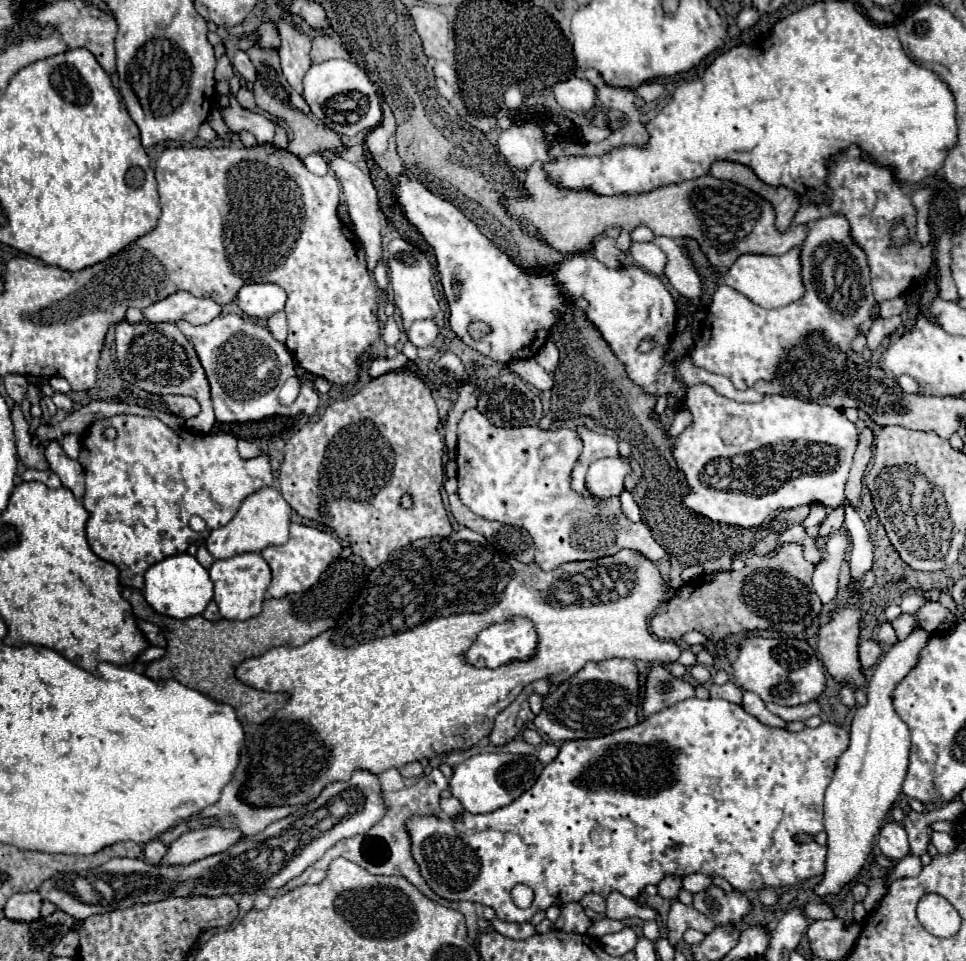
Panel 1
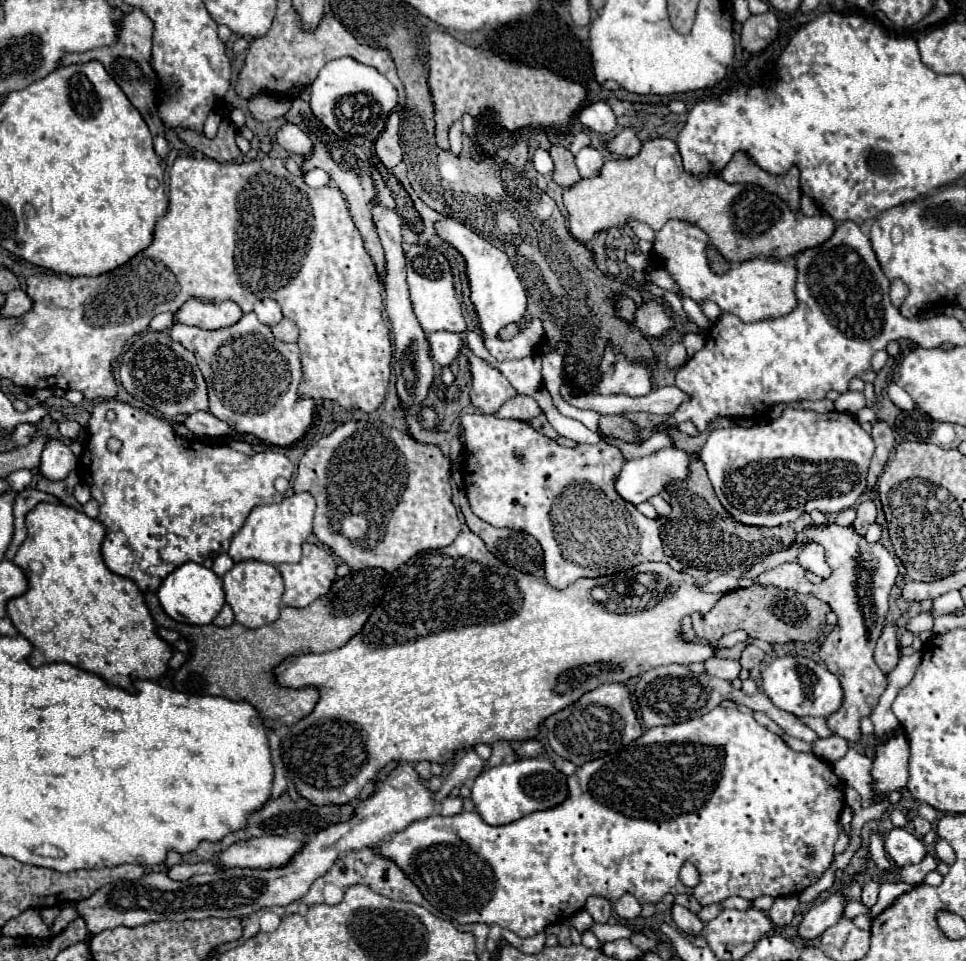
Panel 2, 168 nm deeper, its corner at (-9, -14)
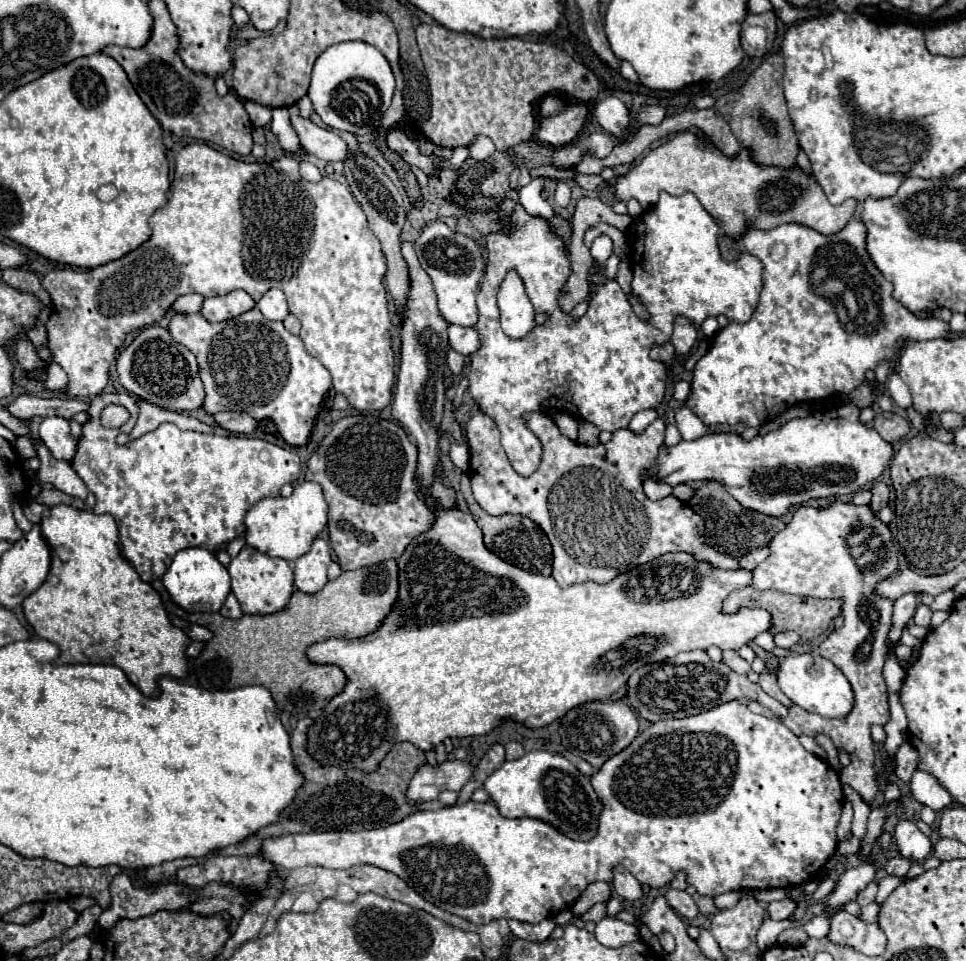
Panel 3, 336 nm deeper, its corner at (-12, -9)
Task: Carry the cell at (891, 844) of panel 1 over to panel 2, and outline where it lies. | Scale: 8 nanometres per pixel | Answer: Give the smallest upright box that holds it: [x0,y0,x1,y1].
[885,828,925,866]

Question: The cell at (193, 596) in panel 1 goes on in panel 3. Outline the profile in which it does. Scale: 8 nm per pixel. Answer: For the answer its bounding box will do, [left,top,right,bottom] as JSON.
[162,547,230,611]

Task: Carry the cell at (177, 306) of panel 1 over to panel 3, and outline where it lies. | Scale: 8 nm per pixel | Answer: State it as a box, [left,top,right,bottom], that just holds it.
[200,289,256,321]

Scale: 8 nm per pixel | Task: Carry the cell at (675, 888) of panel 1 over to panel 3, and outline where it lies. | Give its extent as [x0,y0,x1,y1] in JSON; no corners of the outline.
[686,885,718,915]

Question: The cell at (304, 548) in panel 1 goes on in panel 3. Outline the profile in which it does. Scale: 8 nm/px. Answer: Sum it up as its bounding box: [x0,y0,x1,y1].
[294,539,332,593]

